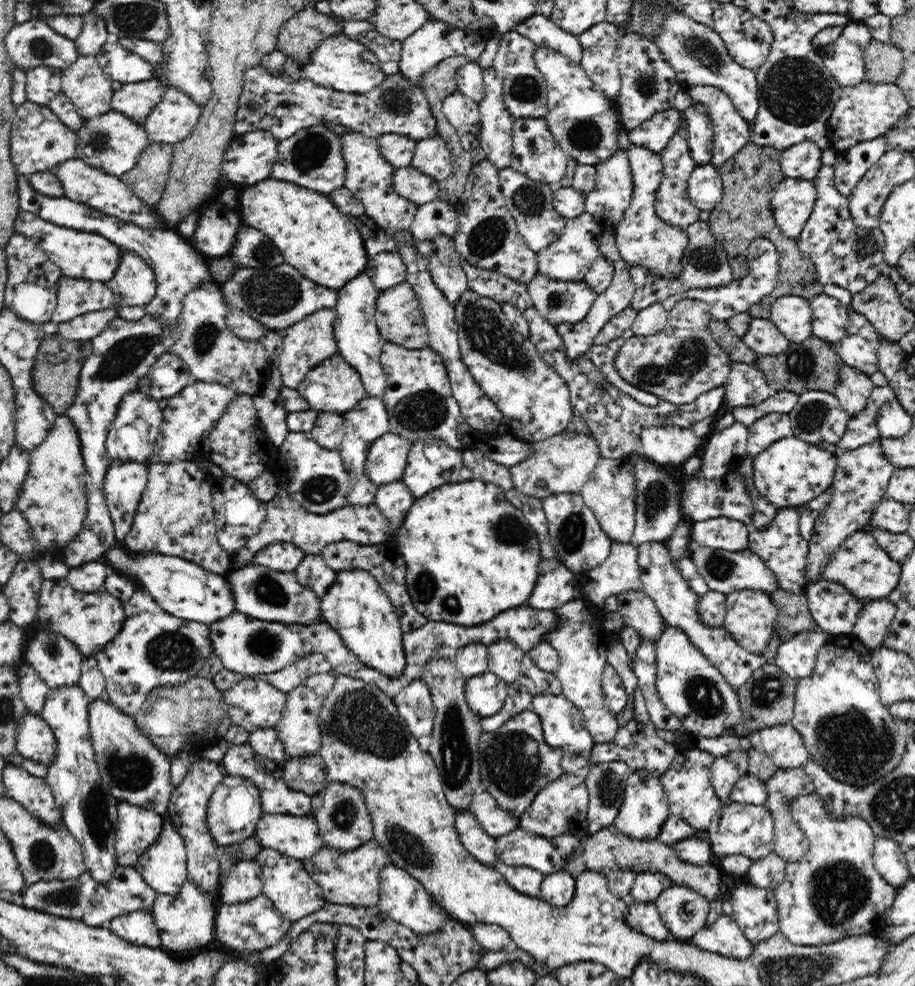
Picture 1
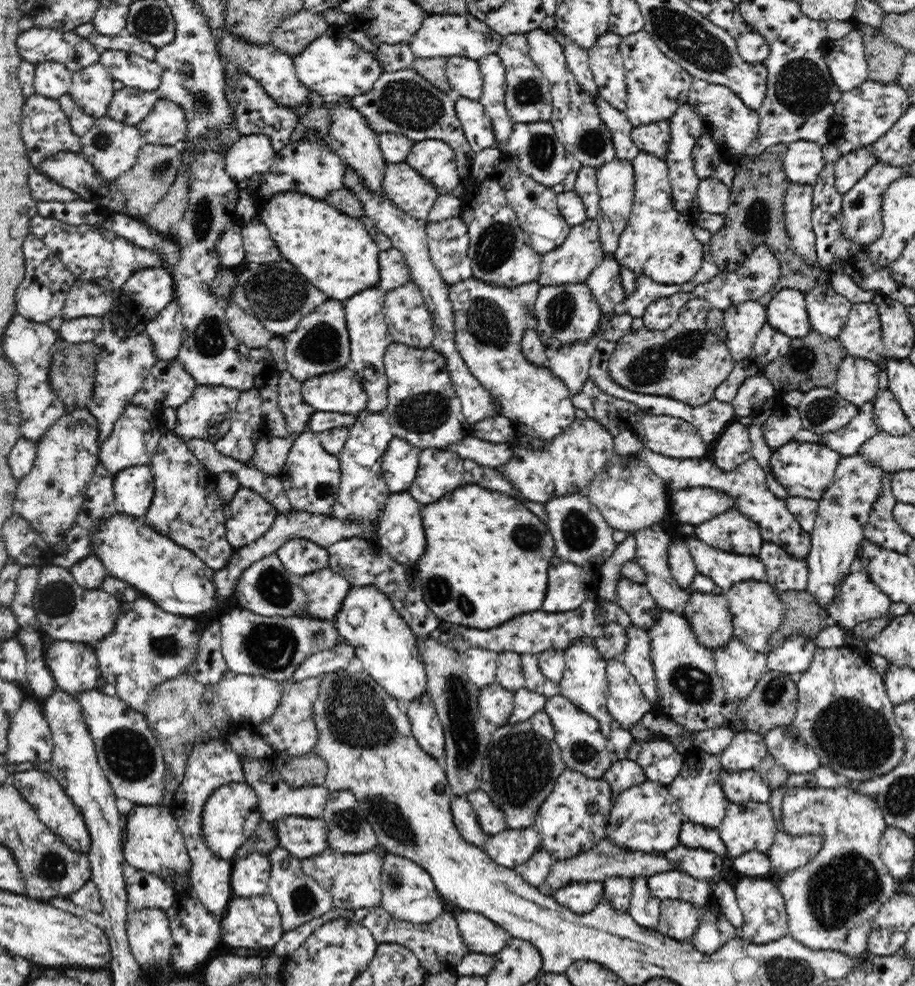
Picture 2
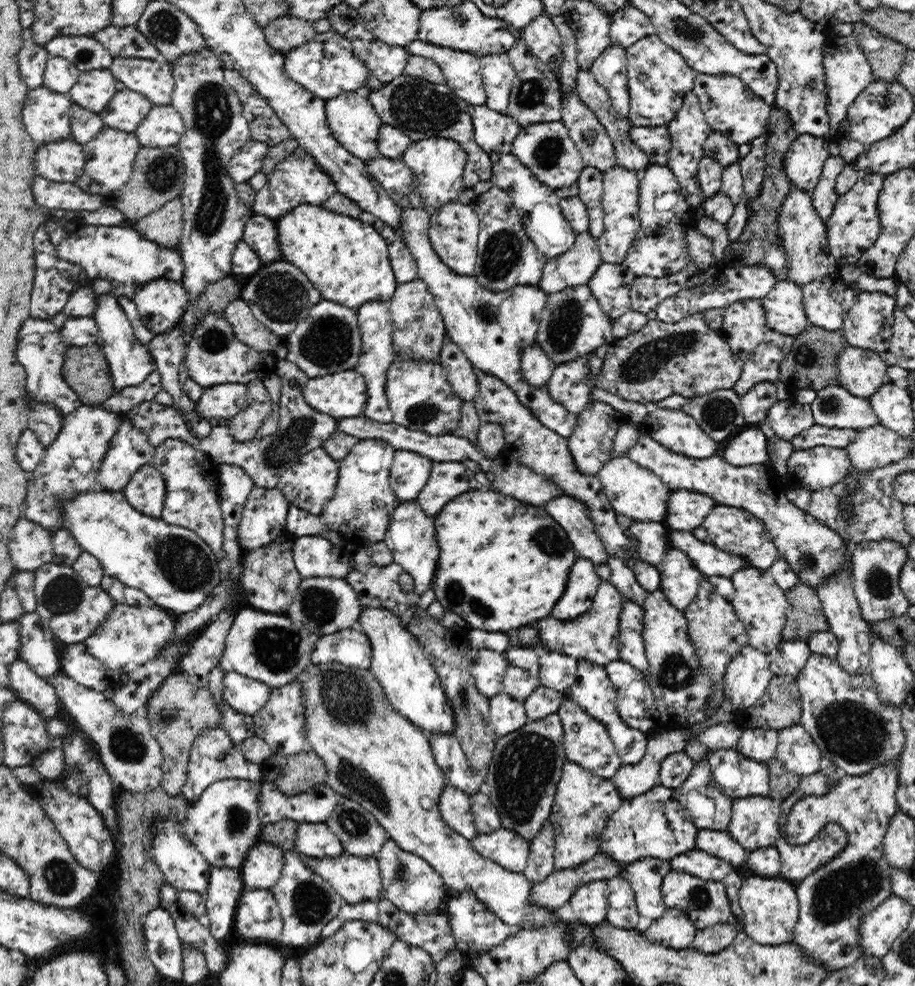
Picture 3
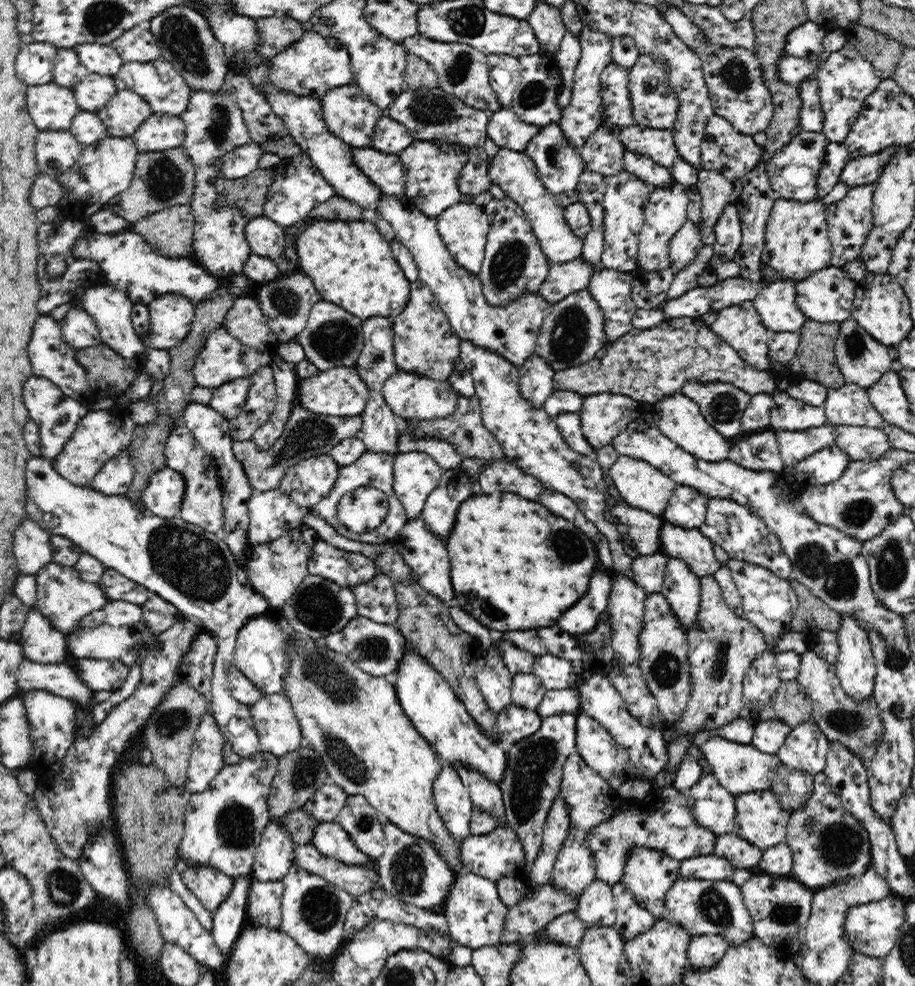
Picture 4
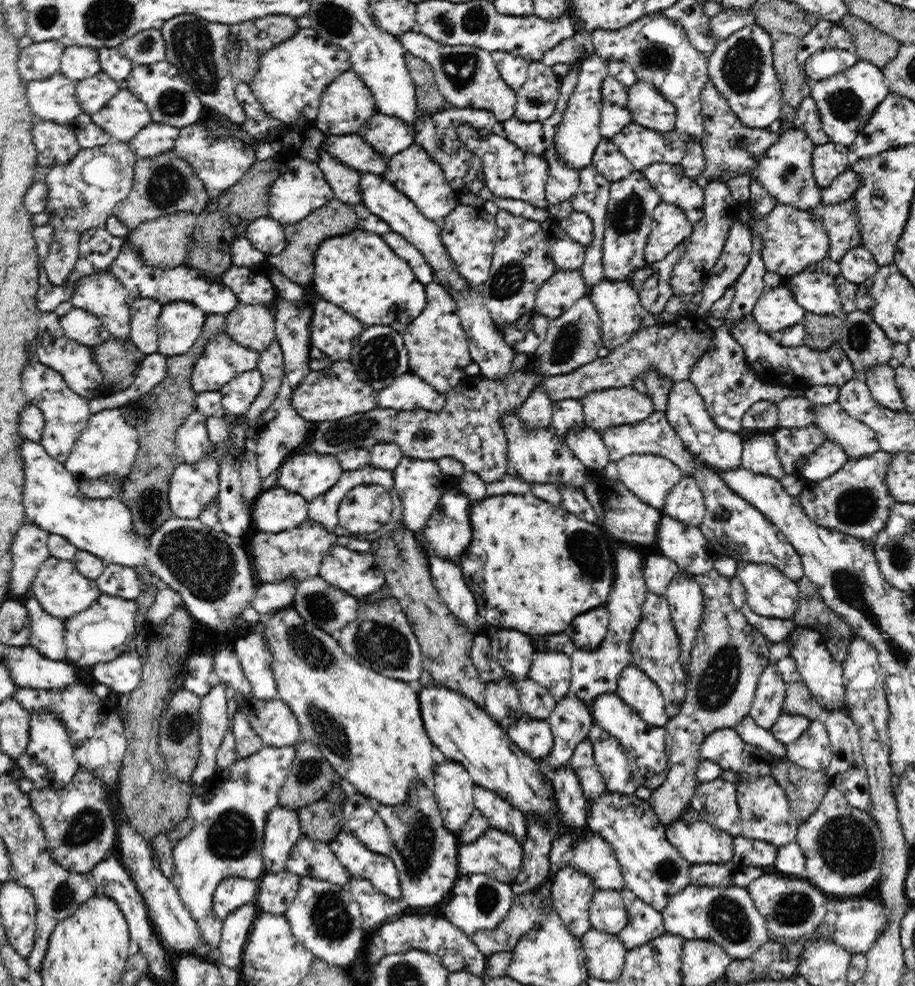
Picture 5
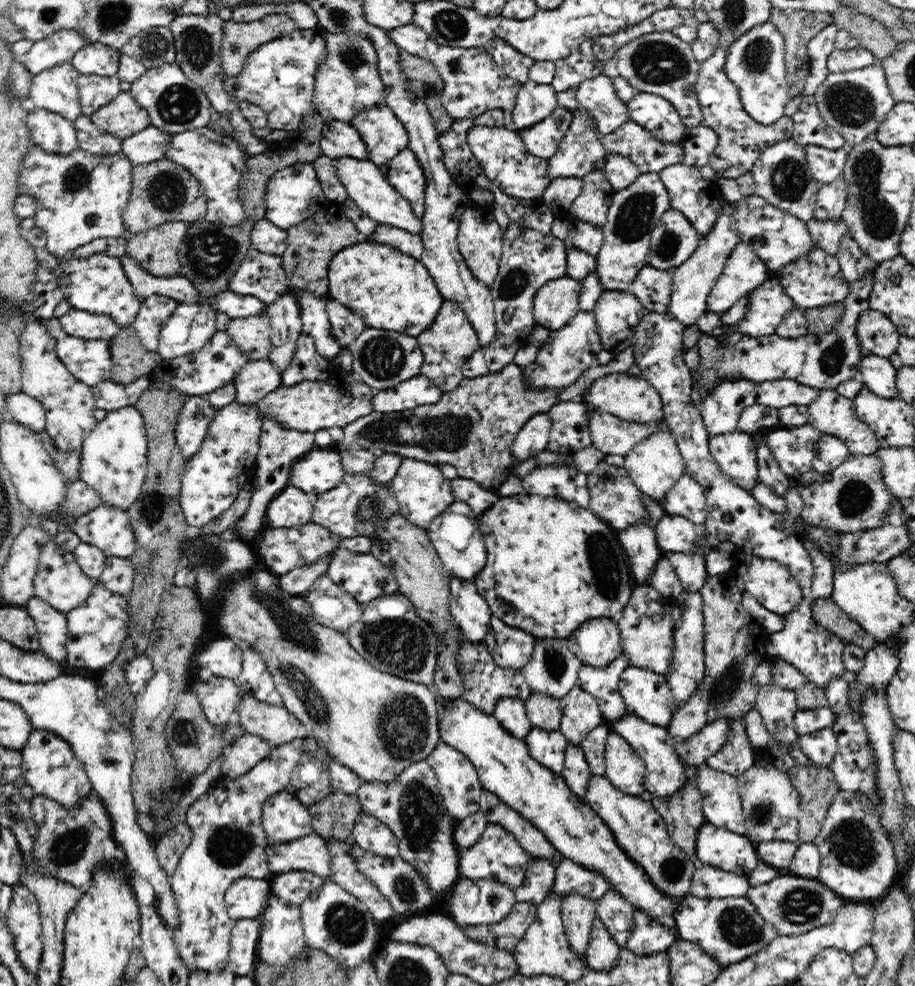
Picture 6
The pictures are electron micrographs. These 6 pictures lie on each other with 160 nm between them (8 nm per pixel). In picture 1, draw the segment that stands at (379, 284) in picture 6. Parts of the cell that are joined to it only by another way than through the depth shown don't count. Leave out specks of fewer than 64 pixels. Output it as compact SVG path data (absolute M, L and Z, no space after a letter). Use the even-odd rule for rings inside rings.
M271 176L240 187L236 206L240 220L272 239L285 262L297 272L316 285L334 290L362 274L368 259L362 235L356 229L353 217L340 212L329 195Z

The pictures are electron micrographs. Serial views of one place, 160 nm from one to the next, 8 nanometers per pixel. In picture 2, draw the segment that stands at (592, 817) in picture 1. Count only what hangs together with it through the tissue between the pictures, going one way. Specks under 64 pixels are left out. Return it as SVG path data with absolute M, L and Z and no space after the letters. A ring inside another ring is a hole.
M615 758L610 768L600 776L602 781L610 785L610 803L615 803L616 797L630 786L638 786L646 780L642 768L630 760Z

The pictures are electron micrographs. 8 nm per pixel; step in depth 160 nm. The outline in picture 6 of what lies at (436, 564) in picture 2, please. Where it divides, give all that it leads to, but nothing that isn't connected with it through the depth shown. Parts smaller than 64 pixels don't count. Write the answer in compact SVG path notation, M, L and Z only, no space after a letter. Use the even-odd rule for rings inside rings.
M509 495L499 497L497 502L488 508L480 517L477 518L479 531L485 543L487 553L486 564L482 570L476 574L474 582L478 594L484 598L492 617L498 619L510 628L522 629L534 635L538 640L545 638L567 639L576 628L592 618L607 617L617 618L625 608L632 591L635 589L634 581L630 576L627 555L619 543L618 533L610 528L606 523L596 517L591 511L581 508L574 502L567 502L559 498L540 497L537 495Z

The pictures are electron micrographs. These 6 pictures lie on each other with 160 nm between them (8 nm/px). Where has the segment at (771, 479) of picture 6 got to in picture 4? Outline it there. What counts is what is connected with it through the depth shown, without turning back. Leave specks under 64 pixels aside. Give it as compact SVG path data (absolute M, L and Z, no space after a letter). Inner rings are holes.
M765 429L757 432L750 432L750 435L738 444L731 446L728 458L750 470L772 470L776 473L781 473L783 463L781 452L779 451L779 444L776 440L774 431Z

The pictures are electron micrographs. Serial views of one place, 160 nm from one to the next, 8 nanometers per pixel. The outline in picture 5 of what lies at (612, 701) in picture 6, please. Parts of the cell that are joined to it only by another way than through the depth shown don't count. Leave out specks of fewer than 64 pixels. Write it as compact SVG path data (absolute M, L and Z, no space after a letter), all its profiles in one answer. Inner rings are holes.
M623 543L618 548L618 554L614 559L614 580L612 580L612 589L608 592L606 604L610 614L609 624L606 629L606 636L598 648L583 650L583 648L576 646L564 631L531 637L532 647L535 651L560 651L570 657L570 695L588 703L594 700L598 694L615 692L621 672L630 665L635 666L631 642L634 630L642 620L642 605L648 594L646 581L642 577L642 565L644 565L645 556L648 553L649 550L634 544Z

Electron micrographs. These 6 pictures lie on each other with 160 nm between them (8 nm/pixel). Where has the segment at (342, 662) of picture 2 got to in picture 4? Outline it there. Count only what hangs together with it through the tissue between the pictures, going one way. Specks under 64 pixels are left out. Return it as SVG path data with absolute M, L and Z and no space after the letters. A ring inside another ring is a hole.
M362 616L350 620L345 628L325 637L326 648L338 654L345 654L360 670L372 676L394 673L402 656L402 646L406 648L406 642L406 637L394 624L390 626L379 624Z

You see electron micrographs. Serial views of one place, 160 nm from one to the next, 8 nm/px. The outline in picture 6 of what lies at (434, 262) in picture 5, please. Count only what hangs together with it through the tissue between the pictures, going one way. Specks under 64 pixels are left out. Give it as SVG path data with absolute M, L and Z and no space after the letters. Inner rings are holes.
M354 158L334 160L336 172L347 190L348 198L352 199L362 212L377 223L394 226L414 235L422 232L421 218L416 216L410 201L406 200L385 178L379 165L372 161Z

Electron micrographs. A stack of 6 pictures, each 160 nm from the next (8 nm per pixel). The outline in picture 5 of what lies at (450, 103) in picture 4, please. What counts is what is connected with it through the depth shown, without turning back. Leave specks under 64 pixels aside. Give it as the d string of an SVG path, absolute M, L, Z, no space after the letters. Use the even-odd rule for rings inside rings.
M448 104L442 106L438 112L432 112L432 114L423 112L418 108L416 110L416 122L412 124L411 129L415 144L440 163L448 184L457 194L477 194L485 200L492 201L495 196L485 186L483 167L480 165L479 156L475 152L470 152L459 140L457 127L463 124L470 125L480 139L485 139L492 134L492 126L496 122L498 120L492 111L458 108Z

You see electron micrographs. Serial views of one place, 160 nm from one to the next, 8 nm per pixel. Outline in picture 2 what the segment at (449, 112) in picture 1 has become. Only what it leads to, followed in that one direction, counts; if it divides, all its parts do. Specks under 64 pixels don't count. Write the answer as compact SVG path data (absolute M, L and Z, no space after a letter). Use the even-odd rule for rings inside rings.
M459 95L454 96L454 111L462 123L467 142L472 150L478 153L487 147L493 147L495 137L490 124L490 117L486 116L480 101L470 100Z

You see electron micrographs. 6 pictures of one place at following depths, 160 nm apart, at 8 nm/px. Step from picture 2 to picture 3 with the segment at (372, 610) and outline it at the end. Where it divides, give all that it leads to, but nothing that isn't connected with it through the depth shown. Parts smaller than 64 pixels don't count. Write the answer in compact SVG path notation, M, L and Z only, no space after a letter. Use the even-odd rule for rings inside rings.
M362 608L356 626L370 639L372 660L369 670L374 673L386 693L390 704L402 716L416 726L430 732L452 733L454 730L454 711L444 695L444 687L437 677L434 665L419 645L417 638L408 631L406 625L387 609Z

